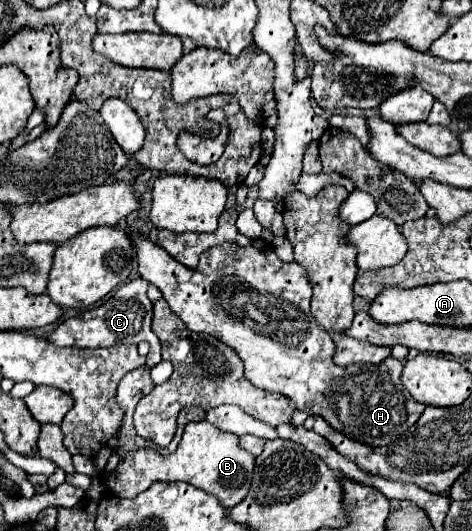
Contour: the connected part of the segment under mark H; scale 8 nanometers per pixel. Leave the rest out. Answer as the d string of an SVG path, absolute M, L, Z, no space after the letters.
M130 233L130 237L134 241L134 249L138 255L140 277L162 291L172 312L184 321L184 325L190 331L208 333L218 341L222 341L224 345L228 345L242 359L244 375L252 385L272 393L282 393L284 397L294 401L300 411L306 411L310 415L320 415L338 433L344 433L346 437L356 439L370 447L386 447L392 441L396 441L404 431L408 431L418 421L418 417L426 409L426 405L416 403L400 383L404 363L394 357L388 357L378 365L374 363L356 363L346 367L334 365L332 361L334 341L326 333L326 329L320 329L320 325L316 325L316 319L310 313L312 285L308 281L308 275L304 273L304 267L298 263L282 263L276 257L270 243L254 241L246 249L232 247L226 243L216 245L212 247L212 253L210 251L202 253L200 265L194 271L180 265L162 247L154 245L146 237L136 233Z

